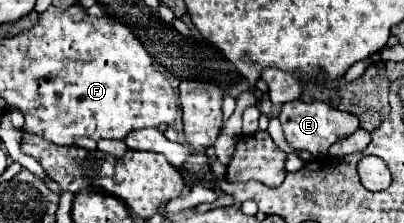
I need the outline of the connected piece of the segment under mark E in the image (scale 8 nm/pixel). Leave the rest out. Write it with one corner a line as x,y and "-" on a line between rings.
294,102
292,106
282,106
282,112
278,114
278,118
282,122
282,130
288,144
296,150
306,150
312,156
326,156
328,148
334,142
352,136
360,128
360,120
354,114
336,110
324,102
310,102
310,104

